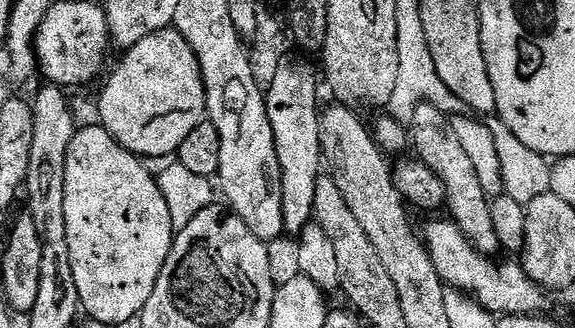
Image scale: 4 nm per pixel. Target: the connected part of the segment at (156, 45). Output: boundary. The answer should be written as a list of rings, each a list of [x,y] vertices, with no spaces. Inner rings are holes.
[[[169,28],[146,36],[146,40],[138,40],[138,44],[129,48],[121,58],[124,59],[113,68],[100,94],[99,125],[109,130],[122,148],[139,159],[177,153],[186,136],[205,121],[208,113],[204,81],[194,48],[175,28]]]

